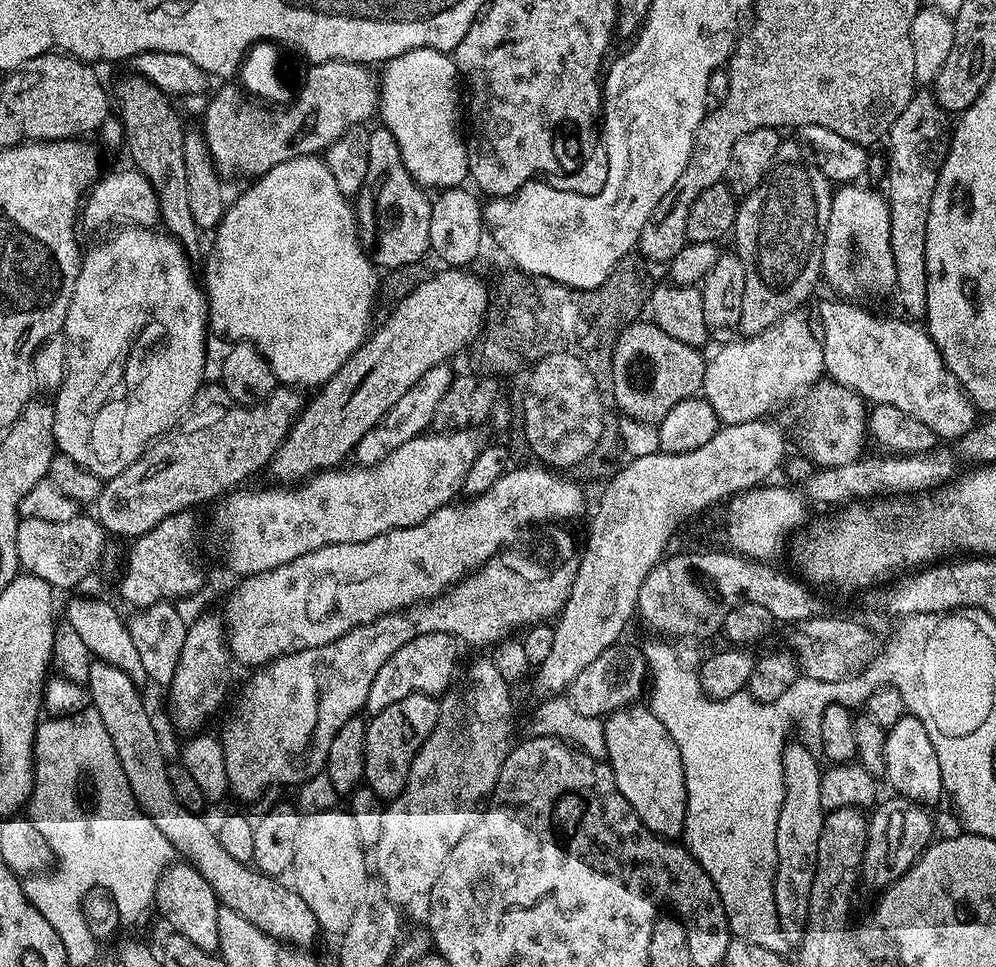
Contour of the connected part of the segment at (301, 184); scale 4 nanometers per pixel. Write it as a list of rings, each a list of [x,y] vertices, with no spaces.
[[[319,155],[299,156],[282,162],[249,184],[252,185],[233,204],[231,201],[225,207],[220,224],[214,229],[216,241],[212,244],[212,253],[208,256],[204,276],[202,272],[202,286],[208,298],[210,328],[215,335],[217,332],[218,335],[225,336],[228,342],[253,344],[266,358],[270,370],[281,385],[316,390],[324,385],[369,338],[370,329],[373,327],[371,326],[372,307],[375,306],[376,300],[378,301],[381,277],[378,275],[376,265],[360,245],[360,229],[356,227],[356,213],[349,197],[344,196],[342,190],[338,190],[338,182],[334,182],[334,174],[330,174],[330,170]]]

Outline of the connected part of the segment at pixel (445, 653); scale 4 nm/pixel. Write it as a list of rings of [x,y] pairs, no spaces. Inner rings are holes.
[[[444,638],[441,641],[440,648],[409,646],[402,650],[394,650],[394,654],[388,659],[386,666],[382,666],[382,670],[378,670],[378,674],[374,678],[374,686],[368,695],[367,711],[372,714],[381,712],[386,710],[386,706],[390,706],[394,702],[402,702],[402,698],[415,692],[439,697],[453,687],[452,675],[456,672],[457,641],[452,638]]]

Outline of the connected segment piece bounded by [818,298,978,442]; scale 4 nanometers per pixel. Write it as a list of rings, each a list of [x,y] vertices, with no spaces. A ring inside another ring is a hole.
[[[831,299],[821,302],[818,323],[827,379],[853,388],[873,405],[894,406],[894,410],[918,418],[941,441],[955,442],[977,427],[976,405],[950,374],[938,346],[919,323],[908,318],[882,320],[859,308],[859,303]]]

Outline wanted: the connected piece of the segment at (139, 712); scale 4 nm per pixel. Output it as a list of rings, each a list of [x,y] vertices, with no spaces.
[[[93,659],[86,681],[87,688],[92,695],[91,707],[102,718],[102,726],[106,726],[110,742],[114,742],[122,774],[126,774],[126,782],[134,794],[137,806],[152,819],[158,830],[162,830],[162,834],[166,834],[177,853],[192,867],[197,868],[206,882],[210,882],[221,905],[242,914],[246,922],[254,922],[258,930],[277,942],[303,949],[312,946],[308,944],[315,942],[316,935],[321,935],[322,929],[314,916],[314,910],[310,910],[310,906],[302,902],[295,887],[288,885],[287,888],[280,884],[284,882],[257,872],[255,867],[234,862],[234,858],[226,854],[222,842],[218,842],[216,828],[208,825],[203,820],[203,815],[186,810],[178,802],[168,773],[170,761],[164,757],[156,724],[152,721],[151,714],[144,709],[144,700],[140,697],[141,689],[138,685],[116,666]]]

